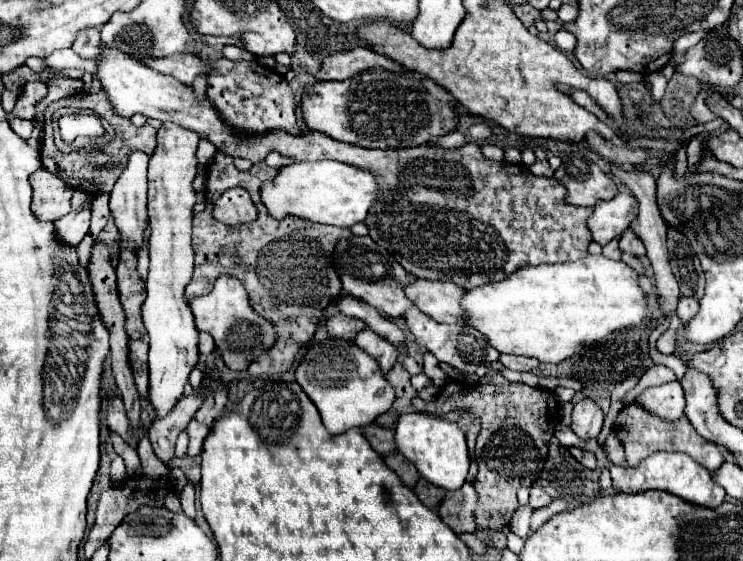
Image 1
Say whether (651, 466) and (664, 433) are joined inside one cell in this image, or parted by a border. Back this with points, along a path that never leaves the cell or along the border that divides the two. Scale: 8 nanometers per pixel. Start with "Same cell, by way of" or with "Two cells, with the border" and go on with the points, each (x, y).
Two cells, with the border (625, 464), (630, 467), (637, 467), (646, 457), (651, 457), (654, 453), (660, 451), (682, 452), (690, 455), (694, 461), (697, 461), (712, 474)

